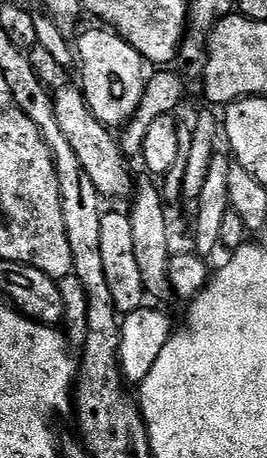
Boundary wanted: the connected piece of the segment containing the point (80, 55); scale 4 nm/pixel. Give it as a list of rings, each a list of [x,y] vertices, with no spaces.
[[[100,25],[92,26],[96,27],[89,31],[81,30],[74,43],[75,58],[80,67],[78,83],[94,117],[98,117],[98,121],[105,123],[109,129],[116,129],[116,126],[119,128],[135,117],[143,101],[146,64],[143,57],[121,35]]]

